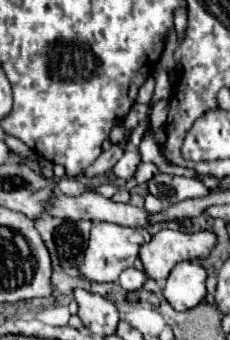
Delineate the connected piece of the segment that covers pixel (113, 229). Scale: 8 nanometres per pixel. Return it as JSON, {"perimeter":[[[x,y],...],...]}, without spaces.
{"perimeter":[[[93,222],[89,248],[79,272],[91,282],[117,282],[119,274],[131,268],[139,254],[139,244],[129,242],[131,234],[133,228],[127,226]]]}

